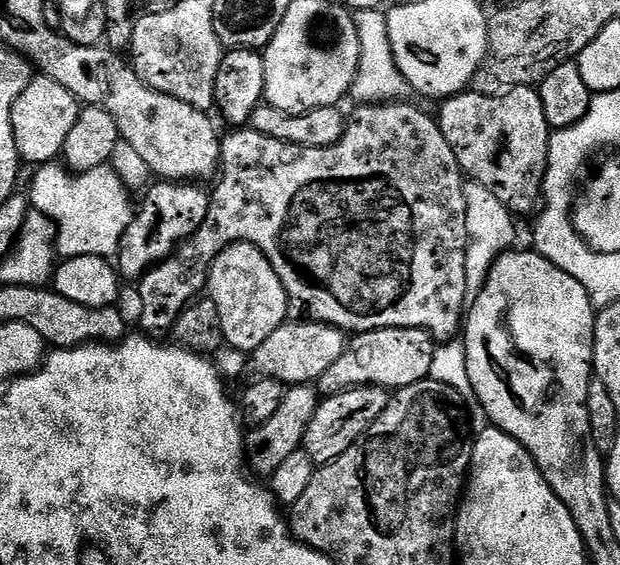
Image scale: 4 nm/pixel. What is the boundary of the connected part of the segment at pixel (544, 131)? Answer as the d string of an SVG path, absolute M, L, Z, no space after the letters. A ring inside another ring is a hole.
M514 86L513 89L496 96L462 92L444 99L440 106L441 111L436 111L435 117L447 144L451 144L451 152L455 152L455 160L459 160L462 175L483 184L483 188L493 193L514 216L529 213L532 215L543 198L541 185L545 179L551 133L547 116L543 116L540 93L531 86Z

